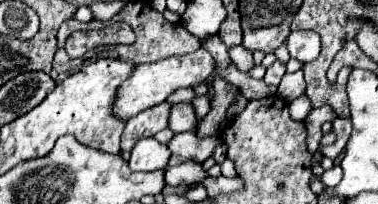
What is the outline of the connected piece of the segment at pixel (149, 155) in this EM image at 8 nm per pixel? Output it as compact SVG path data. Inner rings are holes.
M142 138L138 140L138 144L134 146L134 150L130 152L130 170L160 170L168 166L168 158L170 152L166 148L166 144L160 144L154 138Z

